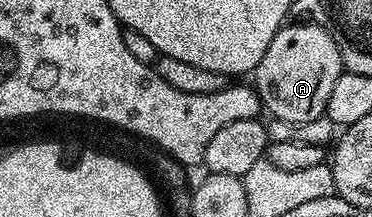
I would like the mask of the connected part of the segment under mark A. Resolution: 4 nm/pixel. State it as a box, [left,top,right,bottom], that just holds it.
[253,21,344,123]

